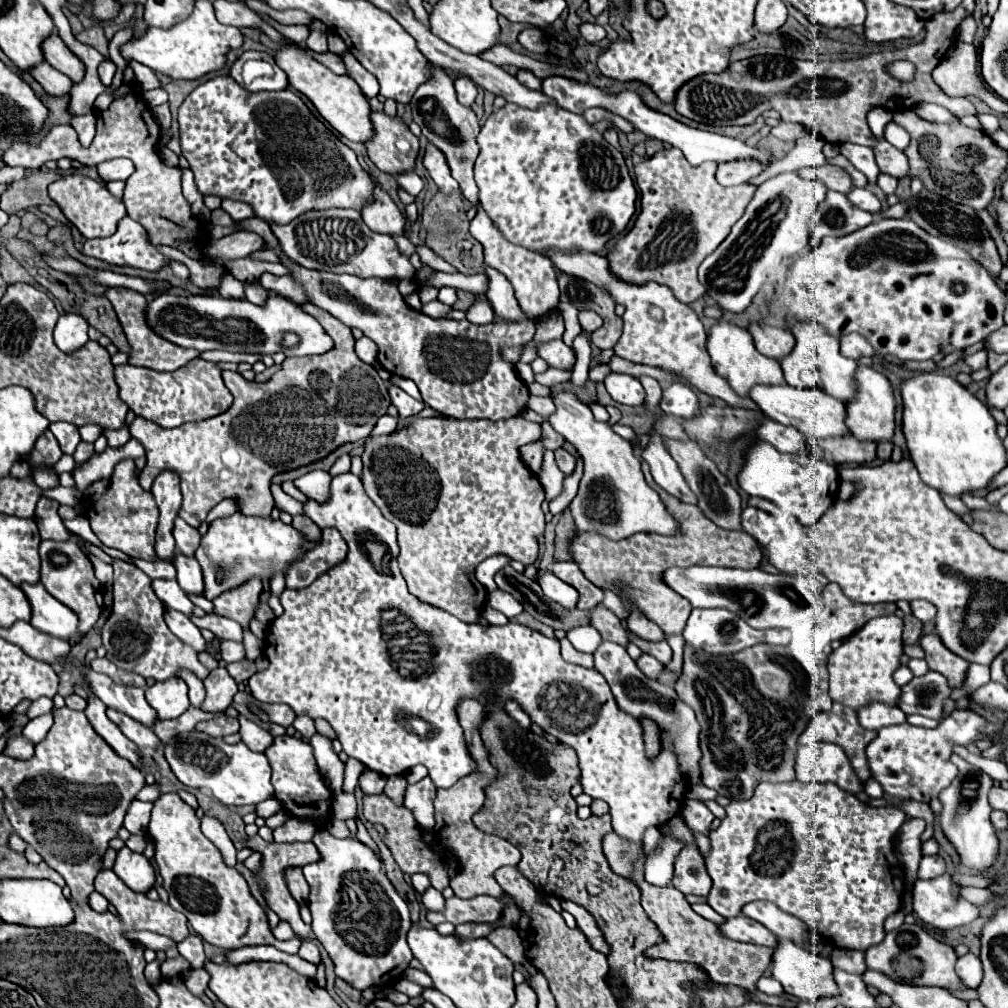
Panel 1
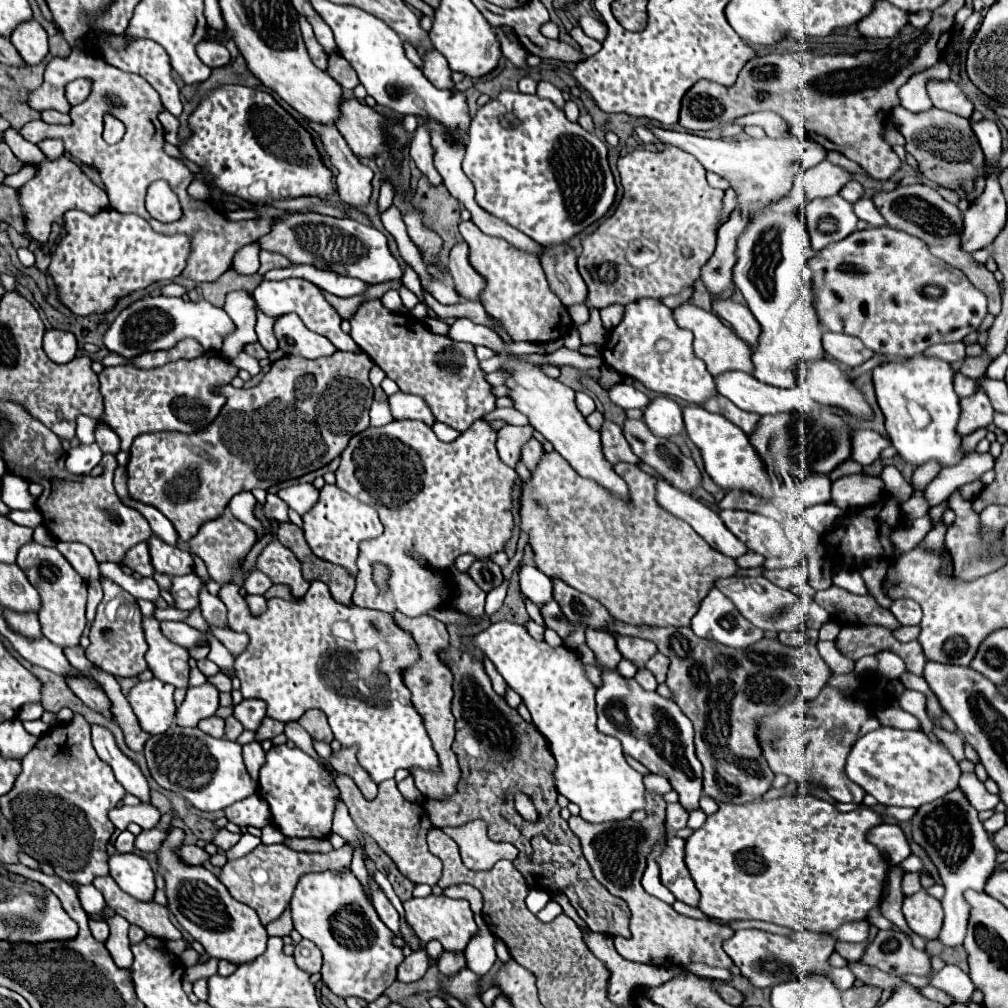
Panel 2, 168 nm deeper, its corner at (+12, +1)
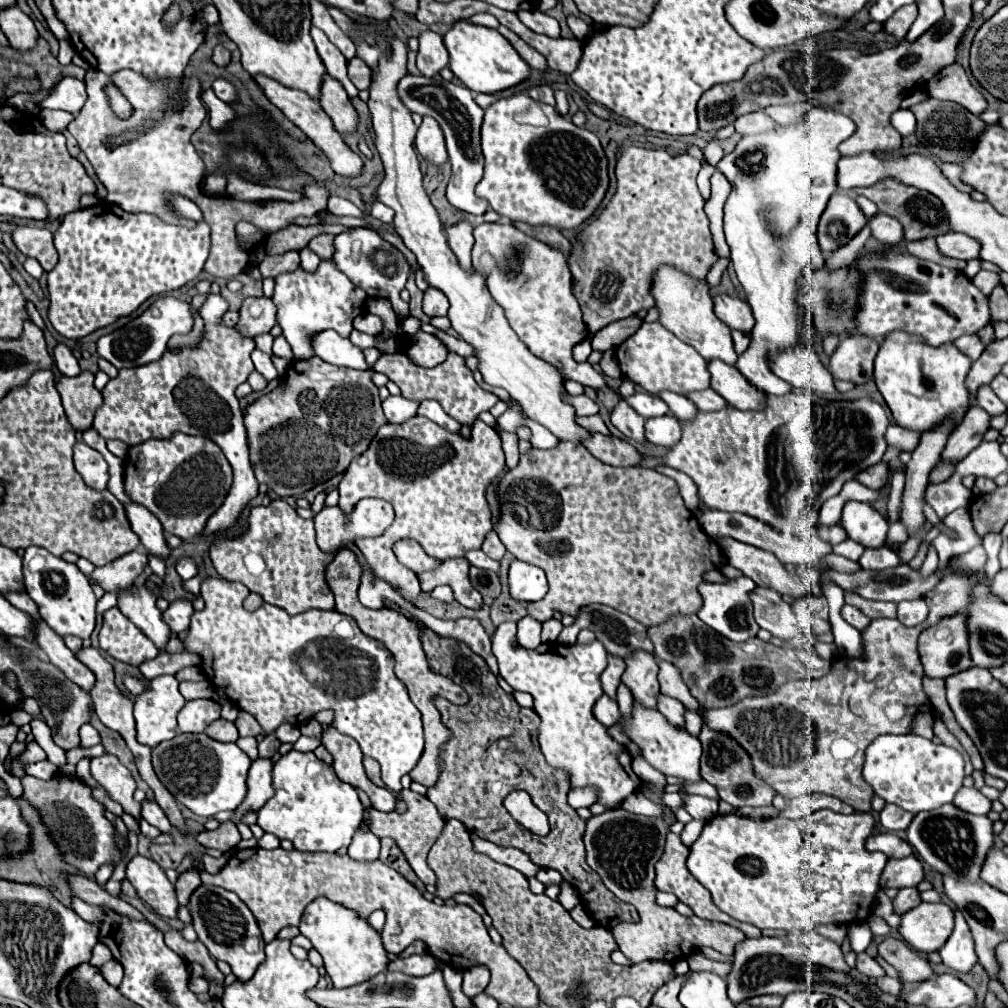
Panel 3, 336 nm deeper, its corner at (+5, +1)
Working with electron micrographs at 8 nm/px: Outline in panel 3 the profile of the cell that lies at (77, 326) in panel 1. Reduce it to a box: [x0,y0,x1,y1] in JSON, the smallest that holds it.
[54,343,80,377]

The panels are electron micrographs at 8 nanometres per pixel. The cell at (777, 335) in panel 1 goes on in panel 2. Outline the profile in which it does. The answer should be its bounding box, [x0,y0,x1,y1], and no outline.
[711,299,761,347]

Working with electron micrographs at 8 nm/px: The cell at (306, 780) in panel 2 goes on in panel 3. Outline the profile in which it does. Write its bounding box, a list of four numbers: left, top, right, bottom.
[260,751,362,851]

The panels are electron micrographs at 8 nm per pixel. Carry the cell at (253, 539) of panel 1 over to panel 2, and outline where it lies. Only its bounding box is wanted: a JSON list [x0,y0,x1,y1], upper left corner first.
[171,573,201,611]

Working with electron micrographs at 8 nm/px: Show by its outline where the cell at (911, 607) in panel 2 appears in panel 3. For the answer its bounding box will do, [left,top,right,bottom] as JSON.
[898,599,928,627]

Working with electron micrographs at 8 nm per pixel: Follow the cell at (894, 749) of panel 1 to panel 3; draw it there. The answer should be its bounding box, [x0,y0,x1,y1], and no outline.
[862,733,966,815]

